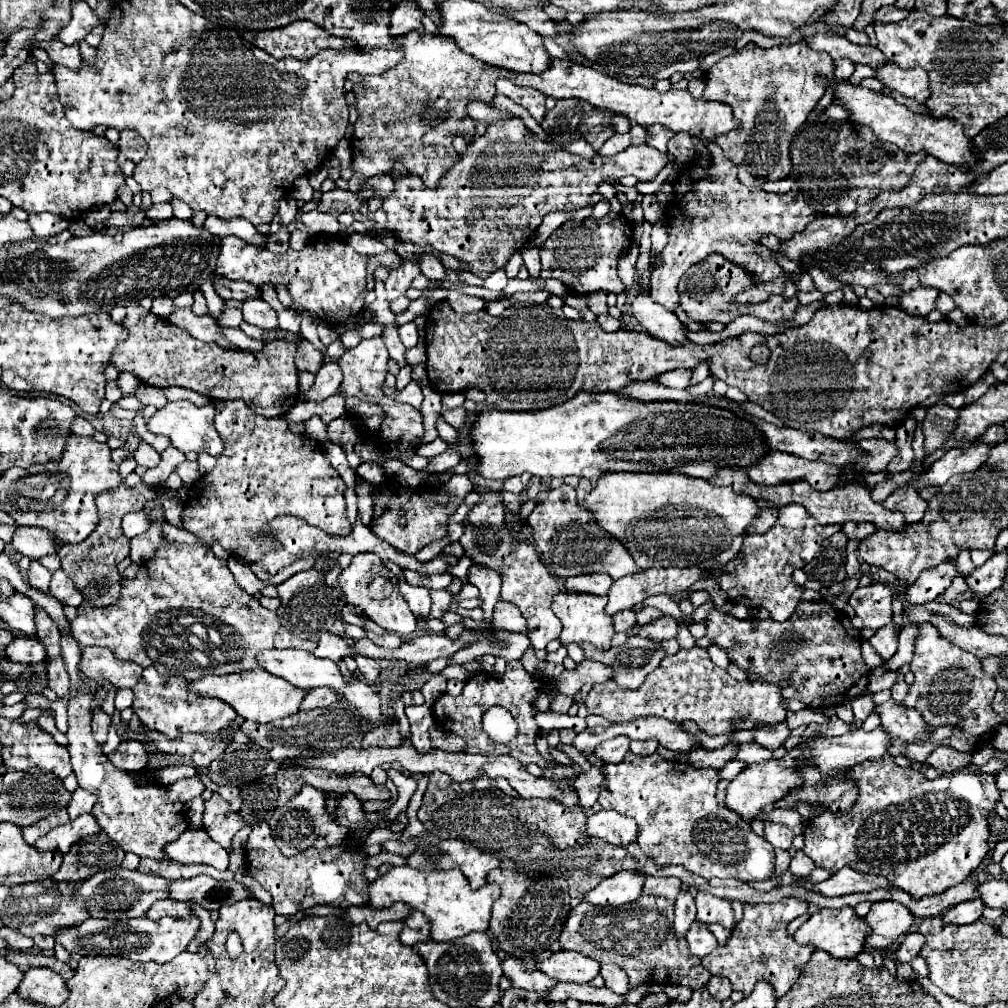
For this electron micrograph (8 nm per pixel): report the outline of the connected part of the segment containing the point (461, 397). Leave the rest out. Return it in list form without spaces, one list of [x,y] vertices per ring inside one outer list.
[[[454,392],[454,394],[442,394],[442,406],[446,408],[457,408],[463,406],[466,400],[464,392]]]

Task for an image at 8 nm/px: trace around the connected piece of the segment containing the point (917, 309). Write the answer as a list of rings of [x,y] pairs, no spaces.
[[[916,286],[912,288],[904,298],[900,296],[900,308],[904,308],[912,316],[928,316],[936,308],[936,298],[938,298],[936,288],[924,288]]]

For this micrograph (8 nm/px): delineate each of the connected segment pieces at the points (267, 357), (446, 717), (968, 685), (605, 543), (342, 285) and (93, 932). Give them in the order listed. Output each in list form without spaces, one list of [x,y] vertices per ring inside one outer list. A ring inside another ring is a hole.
[[[142,307],[142,316],[136,316],[136,318],[128,318],[128,320],[124,320],[124,326],[128,328],[128,340],[126,342],[122,342],[122,344],[118,344],[116,346],[116,352],[114,352],[114,356],[112,356],[112,364],[118,368],[118,370],[126,370],[126,372],[132,372],[132,374],[136,374],[144,384],[148,384],[148,386],[156,386],[156,388],[168,388],[168,386],[182,386],[182,388],[190,388],[190,390],[194,390],[194,392],[198,392],[198,394],[204,394],[204,396],[208,396],[210,400],[216,400],[216,402],[228,402],[228,400],[244,400],[256,414],[260,414],[260,416],[264,416],[264,418],[276,418],[276,416],[286,416],[288,414],[288,410],[298,402],[298,370],[296,370],[296,366],[294,366],[294,358],[292,358],[292,354],[296,354],[296,344],[294,342],[286,342],[286,340],[278,340],[278,342],[270,342],[270,344],[266,344],[264,346],[264,350],[262,352],[242,352],[242,350],[224,350],[224,348],[220,348],[218,344],[206,344],[206,342],[200,342],[200,340],[196,340],[196,338],[192,338],[186,330],[182,330],[182,328],[178,328],[178,326],[174,326],[174,324],[170,324],[170,322],[166,322],[166,320],[162,320],[162,318],[158,318],[152,312],[144,312]]]
[[[510,660],[508,662],[508,670],[506,670],[506,674],[500,680],[492,678],[490,674],[480,672],[480,674],[472,676],[466,682],[466,686],[464,686],[460,696],[444,694],[440,700],[436,700],[436,704],[434,704],[436,722],[444,730],[450,730],[450,732],[462,736],[464,740],[468,740],[468,750],[472,754],[496,754],[496,756],[500,756],[500,754],[528,752],[528,748],[534,746],[534,738],[538,734],[538,726],[534,722],[534,716],[536,716],[538,710],[532,706],[532,702],[538,698],[542,686],[544,686],[544,682],[542,682],[540,676],[532,676],[530,672],[526,672],[522,662]],[[492,706],[502,706],[510,710],[510,714],[516,718],[518,734],[516,734],[510,744],[498,744],[498,742],[490,740],[488,734],[482,728],[482,716]]]
[[[932,622],[922,624],[920,630],[922,632],[920,632],[920,638],[916,640],[914,658],[910,662],[910,670],[914,672],[916,680],[910,686],[906,698],[900,702],[900,706],[918,710],[932,732],[938,726],[950,724],[952,728],[958,728],[958,734],[954,734],[950,740],[946,740],[942,744],[928,742],[928,740],[910,742],[910,744],[906,744],[906,750],[902,754],[908,760],[916,760],[916,762],[924,762],[926,756],[930,756],[936,746],[950,746],[960,752],[974,754],[986,734],[990,738],[992,734],[996,734],[996,728],[1000,724],[1006,724],[1006,720],[1000,718],[992,710],[996,682],[992,676],[988,676],[984,672],[980,660],[974,654],[968,654],[968,652],[960,650],[956,644],[950,644],[946,638],[942,638],[942,634],[938,632],[938,628]]]
[[[562,484],[560,488],[550,490],[546,500],[540,502],[526,518],[526,524],[532,528],[532,540],[542,562],[548,564],[548,570],[560,578],[608,570],[608,574],[618,580],[622,576],[636,574],[638,570],[624,546],[620,546],[620,542],[616,542],[610,534],[604,534],[604,530],[592,522],[588,510],[580,510],[580,506],[576,506],[576,490],[572,486]]]
[[[224,236],[220,240],[220,256],[214,276],[246,280],[258,288],[262,288],[262,284],[284,284],[296,304],[306,306],[308,312],[318,314],[318,318],[334,326],[348,318],[352,302],[366,290],[366,256],[346,248],[338,238],[328,238],[328,242],[320,246],[306,246],[300,252],[288,250],[284,254],[272,254],[246,244],[242,238]]]
[[[192,912],[190,918],[174,918],[164,916],[162,920],[154,922],[146,916],[132,918],[132,920],[106,920],[106,918],[90,918],[80,926],[68,928],[62,934],[54,936],[56,942],[60,942],[70,954],[82,954],[82,956],[122,956],[134,962],[158,962],[166,964],[176,954],[184,952],[186,946],[192,942],[196,932],[200,930],[200,918]]]

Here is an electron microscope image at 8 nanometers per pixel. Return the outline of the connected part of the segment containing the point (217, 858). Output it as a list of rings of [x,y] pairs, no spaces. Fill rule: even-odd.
[[[186,828],[178,840],[164,846],[164,852],[170,860],[182,864],[210,864],[216,870],[228,868],[228,850],[216,844],[204,828]]]

